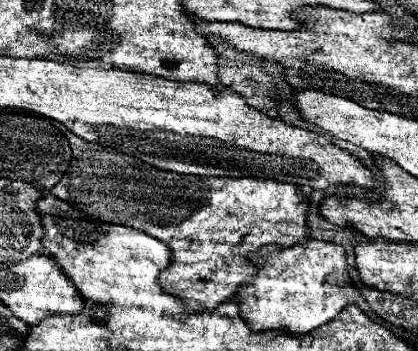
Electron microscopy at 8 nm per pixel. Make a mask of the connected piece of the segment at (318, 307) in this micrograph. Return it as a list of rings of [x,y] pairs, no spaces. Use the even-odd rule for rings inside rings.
[[[316,239],[292,247],[271,244],[252,253],[250,259],[258,265],[258,275],[240,287],[236,301],[240,303],[242,319],[254,331],[280,329],[290,335],[302,335],[332,321],[346,305],[354,303],[362,311],[368,309],[360,289],[350,279],[342,245]]]

